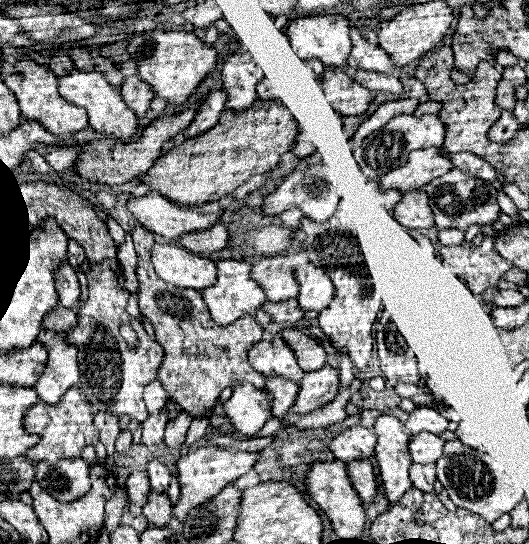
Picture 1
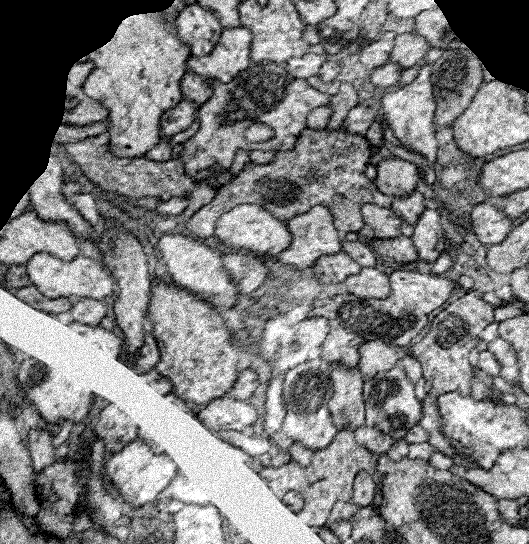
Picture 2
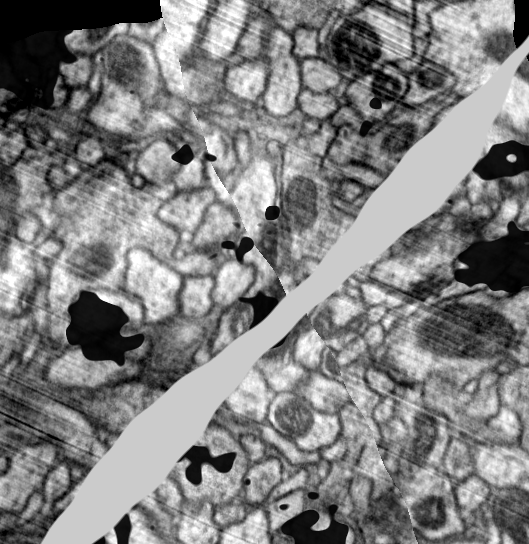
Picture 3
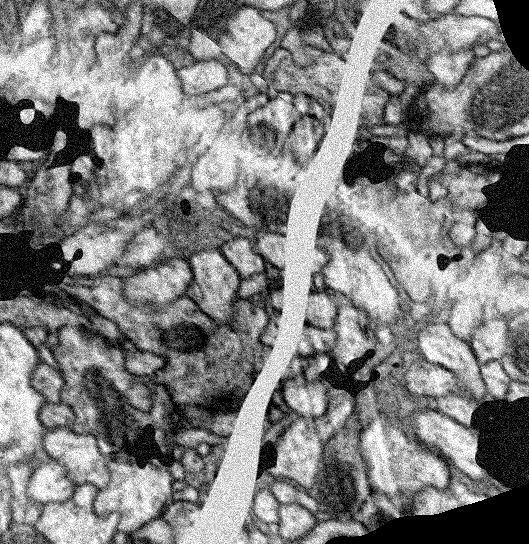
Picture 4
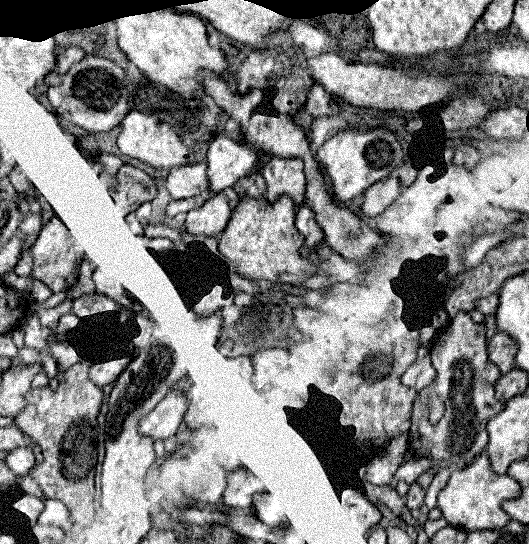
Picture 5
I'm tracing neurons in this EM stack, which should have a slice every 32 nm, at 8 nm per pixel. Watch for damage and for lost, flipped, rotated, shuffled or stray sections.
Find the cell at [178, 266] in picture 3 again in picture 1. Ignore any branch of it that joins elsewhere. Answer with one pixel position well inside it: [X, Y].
[286, 312]

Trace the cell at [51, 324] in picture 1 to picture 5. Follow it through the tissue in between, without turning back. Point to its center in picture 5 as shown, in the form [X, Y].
[516, 382]

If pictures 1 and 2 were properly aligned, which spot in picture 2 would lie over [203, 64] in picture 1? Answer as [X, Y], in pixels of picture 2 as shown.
[86, 402]

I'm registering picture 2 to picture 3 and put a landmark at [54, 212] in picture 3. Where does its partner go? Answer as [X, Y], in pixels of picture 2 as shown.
[290, 138]

